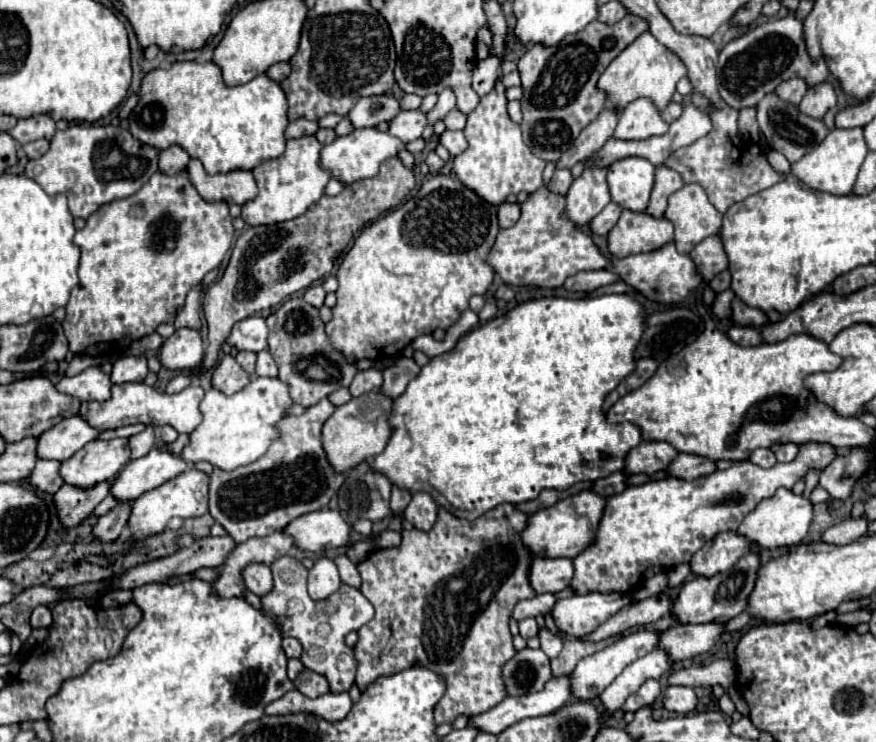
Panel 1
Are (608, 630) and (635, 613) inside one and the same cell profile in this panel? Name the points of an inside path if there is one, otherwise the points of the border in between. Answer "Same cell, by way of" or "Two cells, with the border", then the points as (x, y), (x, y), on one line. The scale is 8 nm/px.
Same cell, by way of (622, 620)

